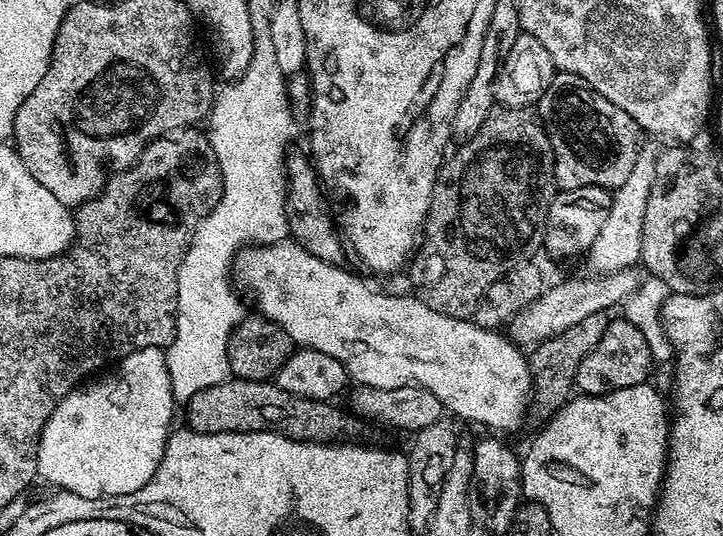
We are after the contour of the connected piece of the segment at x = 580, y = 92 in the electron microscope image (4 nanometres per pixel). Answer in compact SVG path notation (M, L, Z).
M557 71L538 105L539 123L554 150L557 189L598 186L605 190L620 188L632 176L640 156L642 130L614 102L602 98L578 74Z

